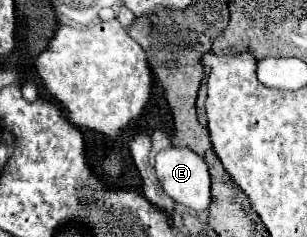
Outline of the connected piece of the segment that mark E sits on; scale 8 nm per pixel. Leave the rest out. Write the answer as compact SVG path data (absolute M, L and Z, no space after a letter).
M169 147L165 151L159 151L159 155L155 159L155 171L157 171L157 179L159 179L161 187L175 203L185 205L193 211L205 211L209 207L211 175L209 175L207 163L197 153L193 153L191 149L181 149L181 147Z

